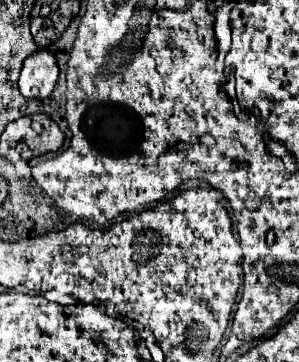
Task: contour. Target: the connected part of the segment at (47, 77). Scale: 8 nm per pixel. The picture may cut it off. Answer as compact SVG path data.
M39 48L35 54L23 60L21 76L19 76L19 90L23 96L29 98L47 98L57 82L59 66L55 56L47 48Z

